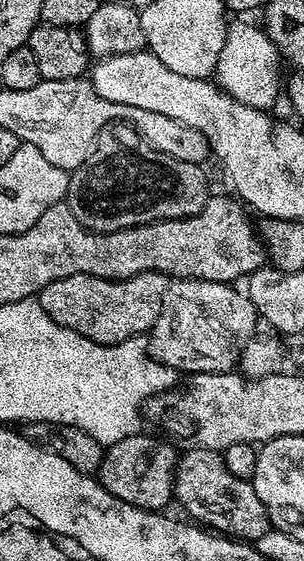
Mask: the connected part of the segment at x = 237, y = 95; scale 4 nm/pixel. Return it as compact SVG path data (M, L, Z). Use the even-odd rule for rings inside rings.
M233 21L225 32L225 44L218 57L214 81L234 100L268 112L273 109L271 106L275 104L276 97L279 94L281 97L282 94L280 66L282 67L281 56L263 28L259 25L251 26L248 22Z

